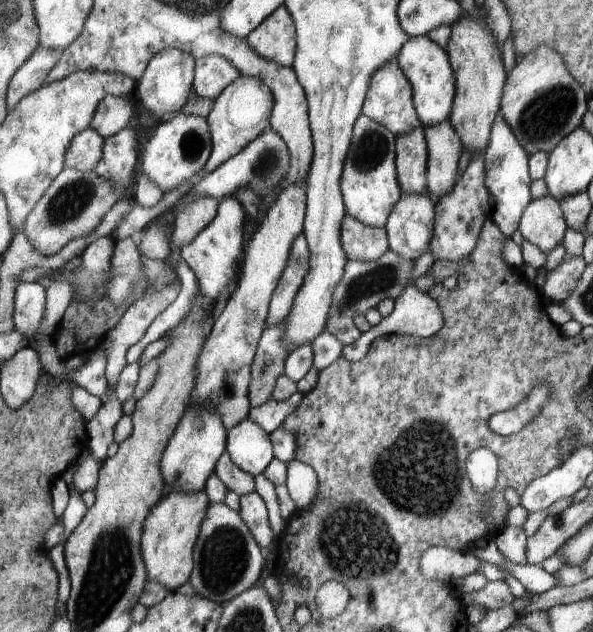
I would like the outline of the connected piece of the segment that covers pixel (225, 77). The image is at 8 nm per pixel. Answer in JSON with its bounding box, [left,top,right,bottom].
[192,54,240,101]

